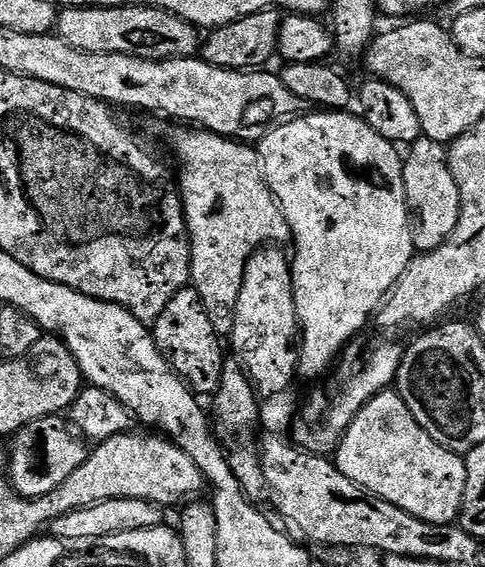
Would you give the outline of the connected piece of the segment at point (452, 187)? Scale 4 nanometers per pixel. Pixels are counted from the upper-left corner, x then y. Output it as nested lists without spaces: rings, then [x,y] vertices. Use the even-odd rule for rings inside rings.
[[[421,136],[409,146],[403,157],[407,210],[411,213],[411,234],[416,254],[428,253],[441,247],[449,235],[457,231],[457,219],[461,215],[461,191],[457,191],[457,179],[453,179],[453,171],[447,162],[447,151],[448,146],[444,142]]]

